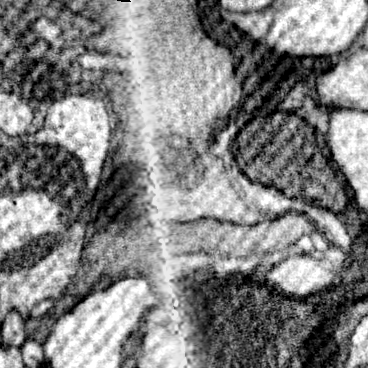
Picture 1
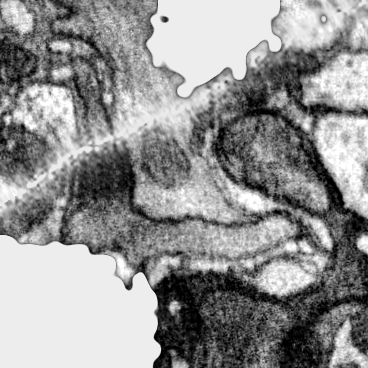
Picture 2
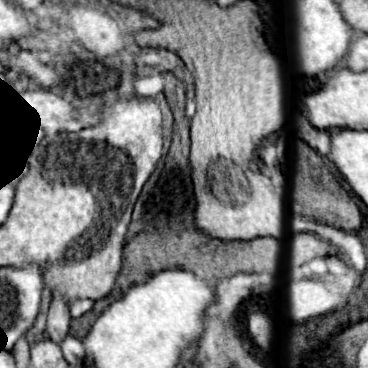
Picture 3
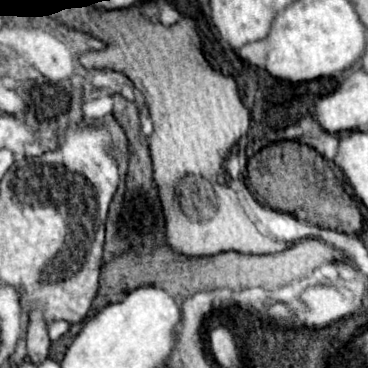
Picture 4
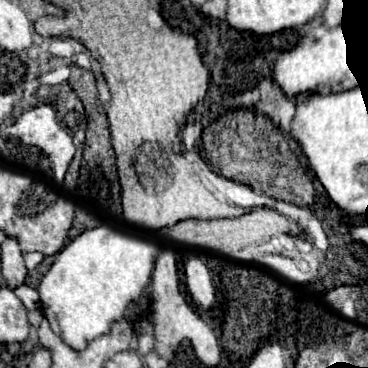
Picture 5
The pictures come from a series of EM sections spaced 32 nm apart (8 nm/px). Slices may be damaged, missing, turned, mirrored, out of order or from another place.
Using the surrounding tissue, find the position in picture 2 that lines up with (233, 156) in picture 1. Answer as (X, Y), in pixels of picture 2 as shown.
(217, 156)

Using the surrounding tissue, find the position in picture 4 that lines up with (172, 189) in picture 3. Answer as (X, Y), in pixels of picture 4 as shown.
(139, 208)

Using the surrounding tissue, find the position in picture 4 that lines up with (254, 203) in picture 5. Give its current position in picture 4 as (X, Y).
(298, 234)

